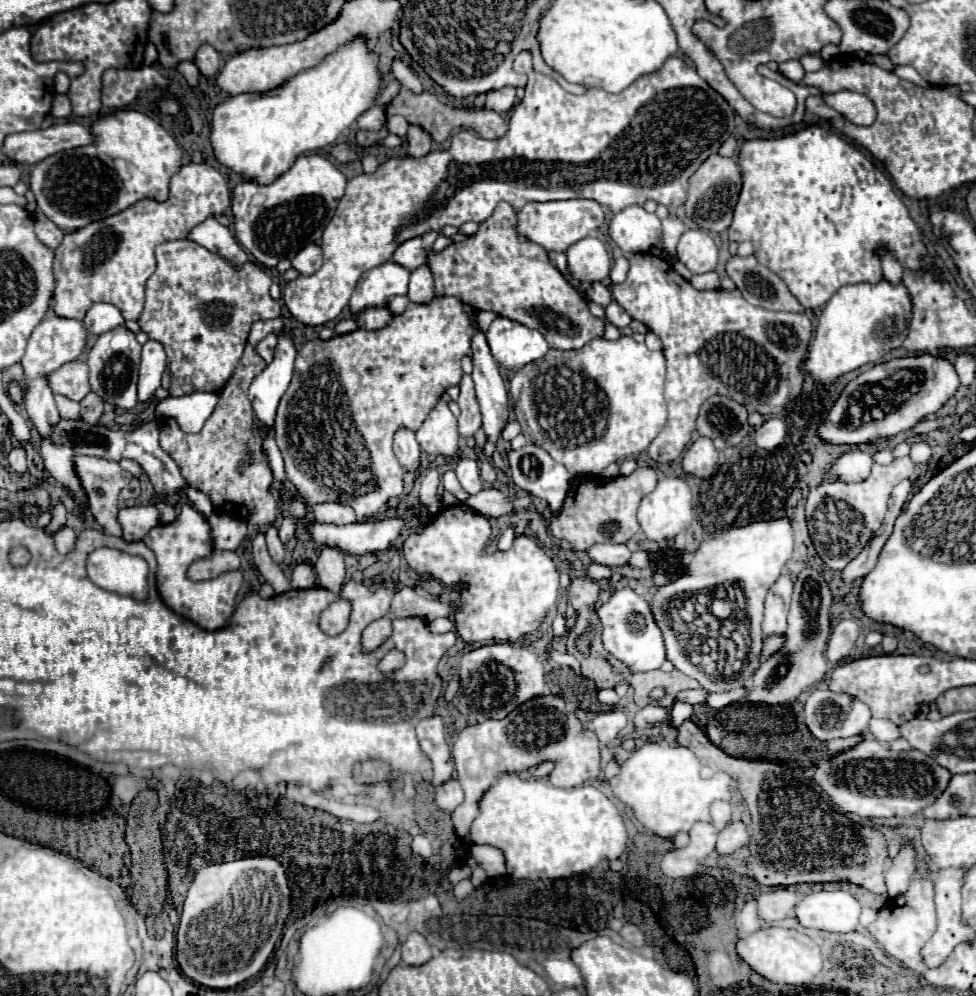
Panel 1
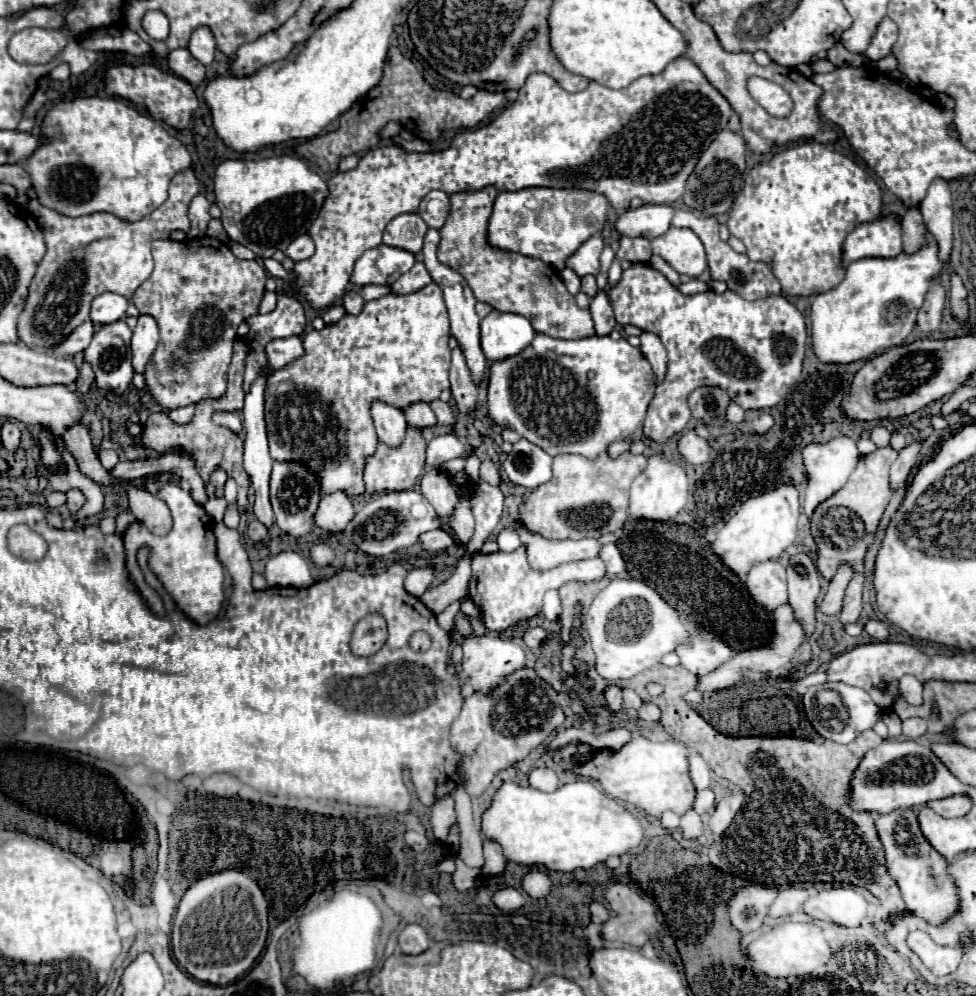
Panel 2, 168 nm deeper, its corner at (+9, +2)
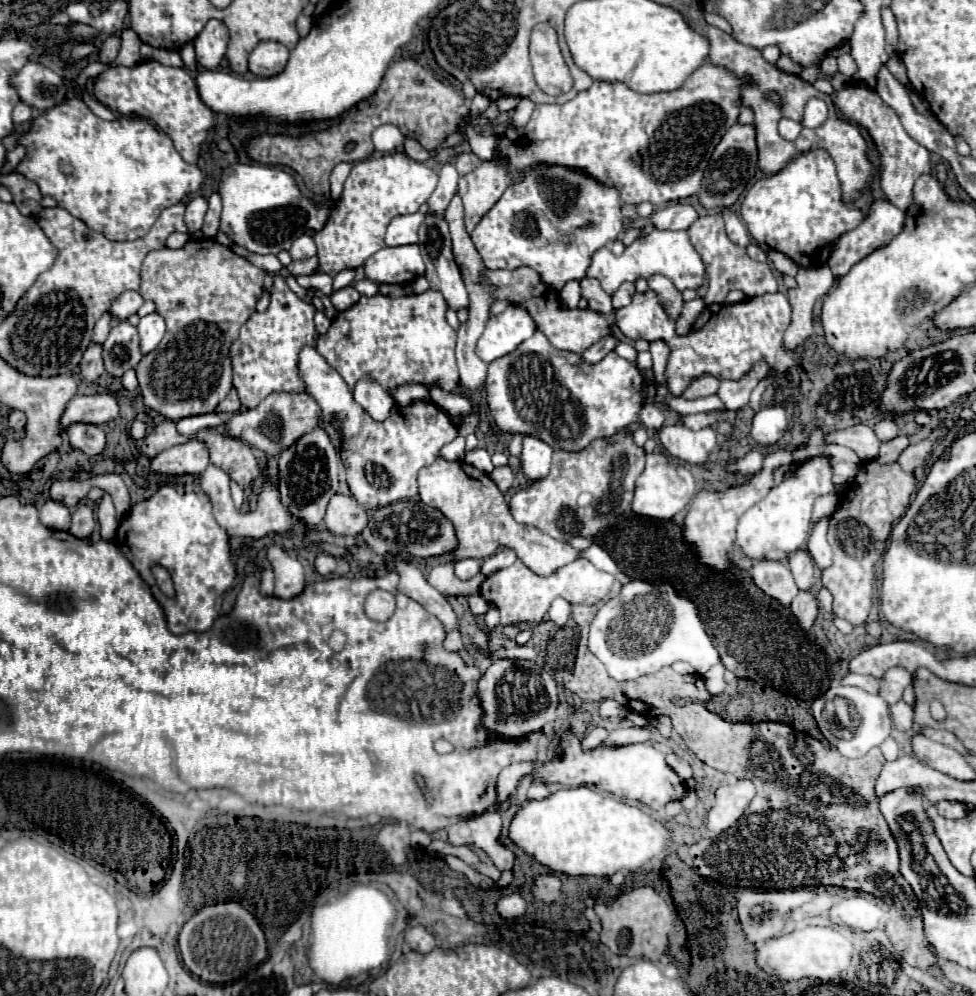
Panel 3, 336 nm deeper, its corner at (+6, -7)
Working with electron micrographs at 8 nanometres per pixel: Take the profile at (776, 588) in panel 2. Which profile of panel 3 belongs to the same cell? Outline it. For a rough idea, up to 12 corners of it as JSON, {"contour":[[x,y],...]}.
{"contour":[[759,560],[753,582],[789,606],[799,592],[783,562]]}

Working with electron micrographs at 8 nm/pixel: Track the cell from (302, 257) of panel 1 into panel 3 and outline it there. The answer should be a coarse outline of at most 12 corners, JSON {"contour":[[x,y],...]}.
{"contour":[[299,236],[289,254],[293,260],[305,260],[315,256],[313,238]]}

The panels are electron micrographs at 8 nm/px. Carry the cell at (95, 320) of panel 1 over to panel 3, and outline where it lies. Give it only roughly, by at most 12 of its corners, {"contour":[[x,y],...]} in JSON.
{"contour":[[127,290],[111,304],[109,312],[125,320],[141,308],[143,296]]}

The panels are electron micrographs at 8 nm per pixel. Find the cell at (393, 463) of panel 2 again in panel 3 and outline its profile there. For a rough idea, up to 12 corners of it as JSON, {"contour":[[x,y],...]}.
{"contour":[[325,358],[299,372],[367,510],[417,496],[459,428],[433,402],[375,422]]}

